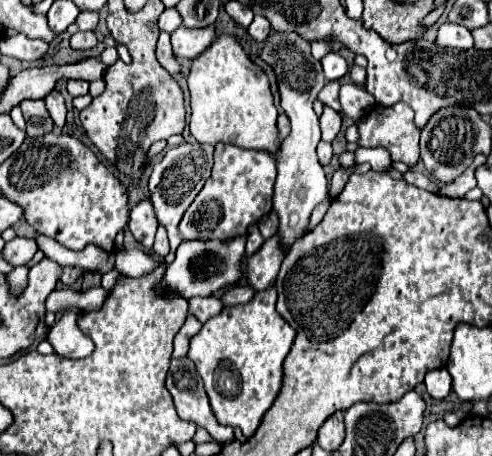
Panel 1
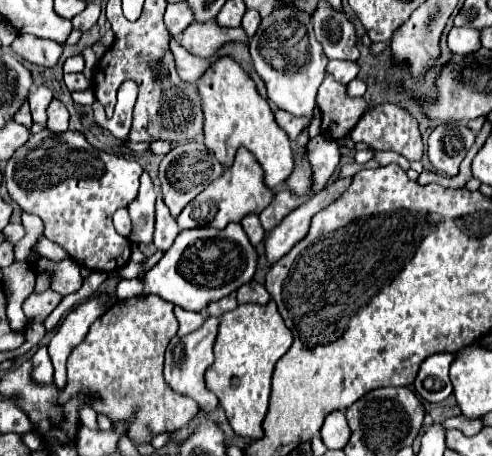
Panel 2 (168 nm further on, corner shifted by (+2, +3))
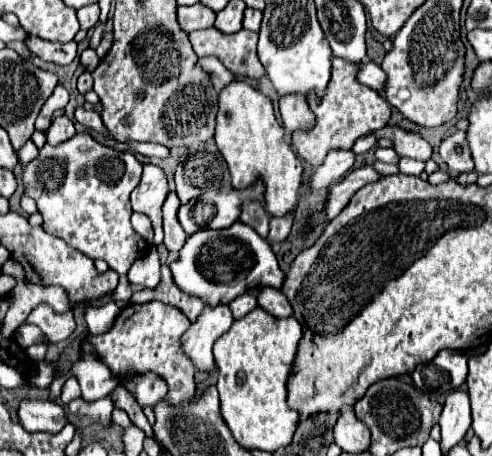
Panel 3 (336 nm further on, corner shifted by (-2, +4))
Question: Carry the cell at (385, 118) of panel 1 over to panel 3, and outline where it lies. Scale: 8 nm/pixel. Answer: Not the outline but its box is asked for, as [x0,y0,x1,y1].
[376,126,432,162]

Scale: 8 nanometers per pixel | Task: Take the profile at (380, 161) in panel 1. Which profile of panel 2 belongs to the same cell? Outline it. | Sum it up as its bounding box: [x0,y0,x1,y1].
[374,151,410,171]

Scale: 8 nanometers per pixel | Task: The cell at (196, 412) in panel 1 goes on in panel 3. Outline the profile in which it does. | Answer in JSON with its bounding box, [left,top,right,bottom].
[182,304,234,372]

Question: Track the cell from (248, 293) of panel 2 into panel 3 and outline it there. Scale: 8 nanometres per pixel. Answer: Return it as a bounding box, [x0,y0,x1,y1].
[258,288,294,318]

